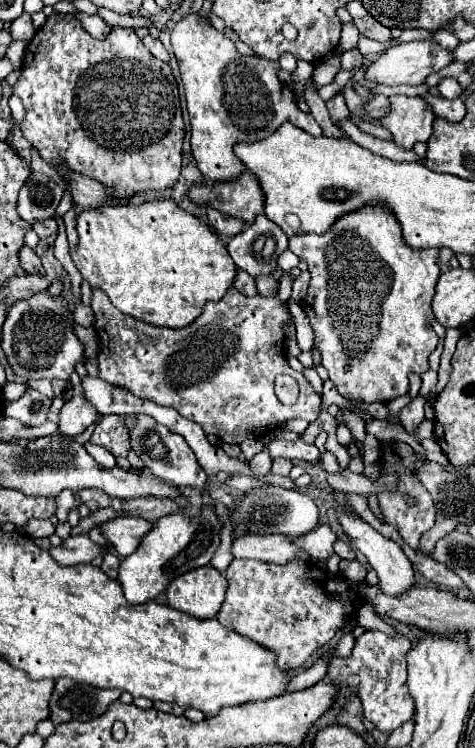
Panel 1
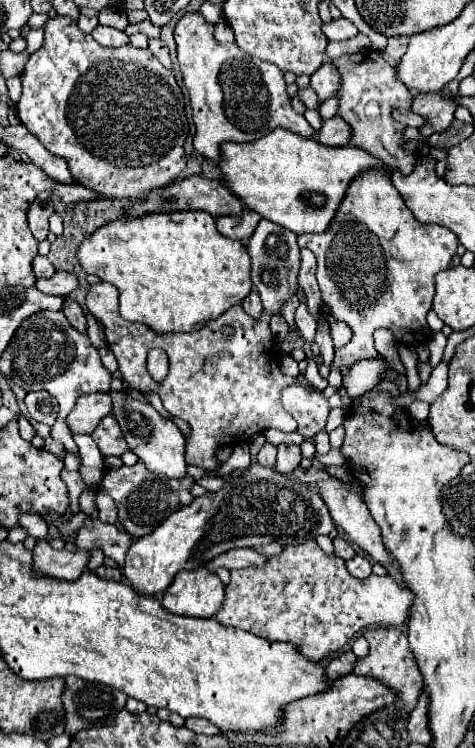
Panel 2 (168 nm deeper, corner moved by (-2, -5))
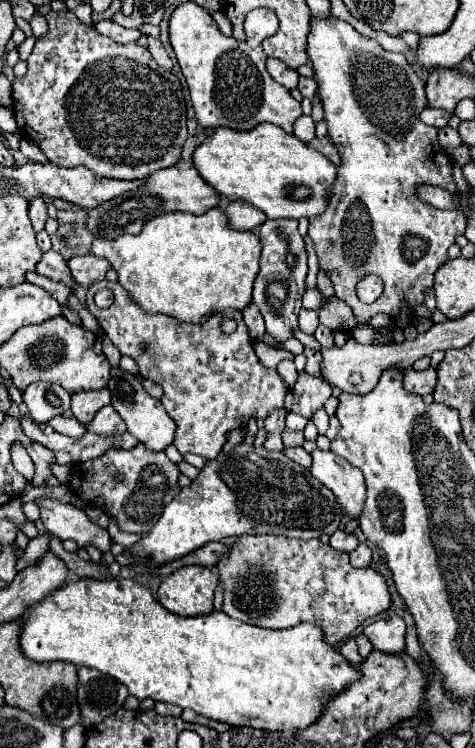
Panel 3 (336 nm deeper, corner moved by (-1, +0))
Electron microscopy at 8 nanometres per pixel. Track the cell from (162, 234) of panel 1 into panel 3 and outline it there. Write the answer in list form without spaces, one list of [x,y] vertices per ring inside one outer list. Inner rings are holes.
[[[211,208],[201,216],[189,212],[167,212],[145,222],[141,234],[123,234],[115,240],[95,238],[91,254],[105,258],[111,268],[119,274],[119,284],[127,290],[129,298],[149,314],[167,314],[181,322],[199,324],[205,322],[213,312],[223,308],[243,310],[251,302],[253,280],[259,268],[261,242],[253,232],[237,232],[227,226],[227,216],[221,208]]]

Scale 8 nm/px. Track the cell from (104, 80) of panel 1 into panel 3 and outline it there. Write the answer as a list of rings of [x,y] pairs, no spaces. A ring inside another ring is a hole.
[[[65,10],[65,12],[49,12],[47,16],[49,22],[49,30],[45,36],[41,36],[35,42],[33,52],[27,58],[27,74],[23,78],[15,78],[13,82],[13,112],[15,112],[15,120],[19,126],[19,132],[29,138],[31,142],[35,142],[43,154],[49,158],[49,162],[57,164],[57,166],[65,166],[65,168],[75,168],[75,166],[85,166],[89,168],[93,174],[101,176],[101,178],[117,178],[117,180],[143,180],[149,174],[161,170],[161,168],[169,168],[175,166],[181,158],[181,148],[187,140],[187,128],[185,128],[185,100],[183,100],[183,92],[181,92],[181,82],[173,72],[163,70],[161,66],[157,66],[157,62],[151,58],[147,48],[141,48],[137,42],[131,44],[115,44],[113,40],[101,36],[93,26],[83,24],[73,12]]]

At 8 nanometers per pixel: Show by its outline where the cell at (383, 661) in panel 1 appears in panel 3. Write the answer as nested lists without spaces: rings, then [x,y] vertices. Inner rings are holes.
[[[393,616],[393,618],[381,618],[365,626],[365,636],[373,644],[375,650],[385,652],[385,654],[403,654],[405,652],[405,634],[407,626],[403,618]]]

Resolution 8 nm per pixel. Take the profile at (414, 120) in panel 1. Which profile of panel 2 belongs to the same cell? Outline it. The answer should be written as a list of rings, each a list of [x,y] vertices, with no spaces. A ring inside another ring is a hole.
[[[420,93],[412,103],[412,111],[426,117],[428,125],[422,127],[422,135],[430,137],[436,131],[444,131],[454,121],[454,111],[458,103],[450,93]]]

